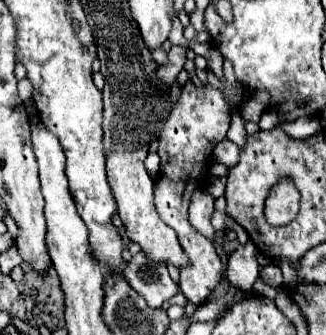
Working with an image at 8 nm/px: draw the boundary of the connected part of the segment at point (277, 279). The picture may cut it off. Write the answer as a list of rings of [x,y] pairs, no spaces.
[[[269,264],[269,266],[265,266],[265,268],[261,268],[261,276],[263,276],[263,280],[269,284],[269,286],[283,286],[283,274],[281,274],[281,270],[275,266],[275,264]]]

